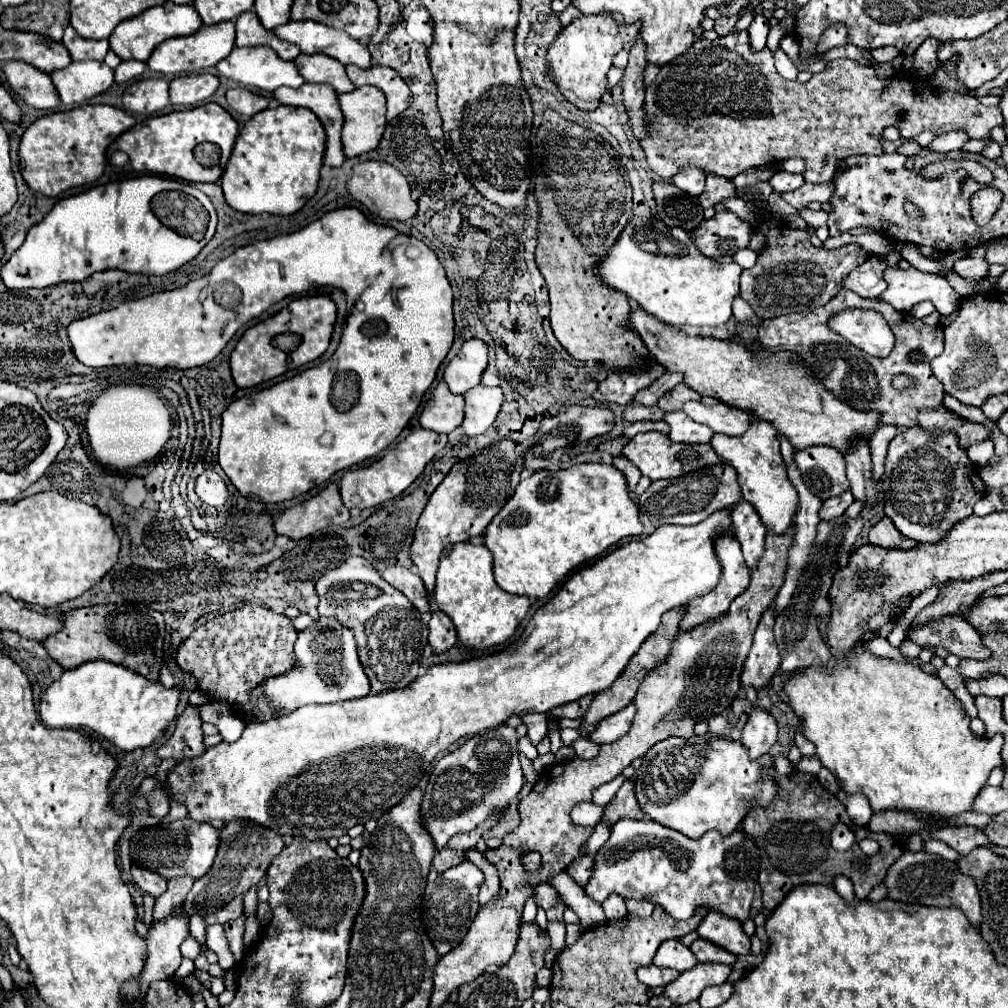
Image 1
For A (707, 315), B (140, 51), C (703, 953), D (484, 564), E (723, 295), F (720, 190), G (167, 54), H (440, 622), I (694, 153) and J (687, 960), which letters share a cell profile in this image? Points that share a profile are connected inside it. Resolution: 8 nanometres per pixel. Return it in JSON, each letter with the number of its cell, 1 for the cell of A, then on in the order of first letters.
{"A":1,"B":2,"C":3,"D":4,"E":1,"F":5,"G":6,"H":7,"I":8,"J":9}

